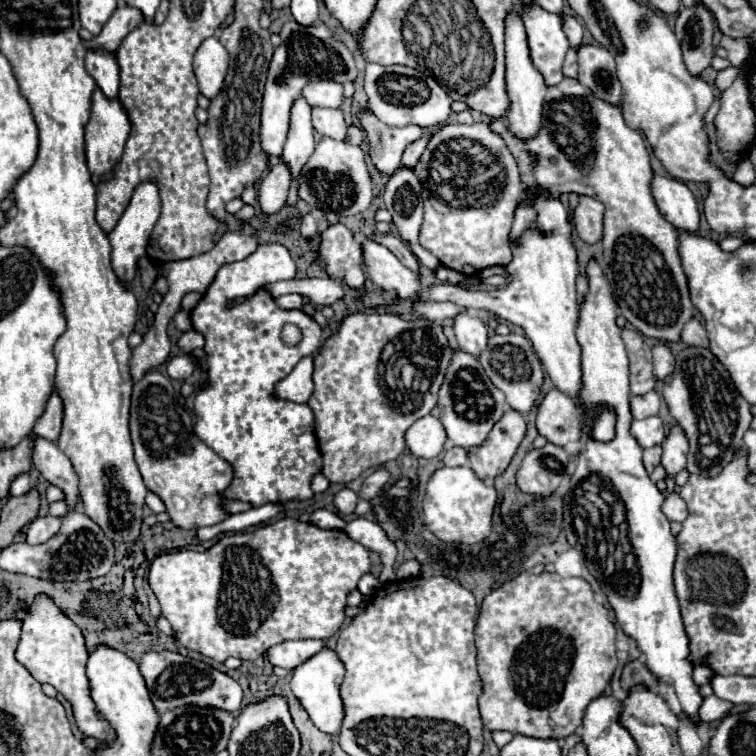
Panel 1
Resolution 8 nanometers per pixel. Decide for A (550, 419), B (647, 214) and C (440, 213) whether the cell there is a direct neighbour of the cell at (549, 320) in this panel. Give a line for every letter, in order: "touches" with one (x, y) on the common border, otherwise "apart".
A: touches (565, 393)
B: touches (537, 216)
C: touches (511, 258)

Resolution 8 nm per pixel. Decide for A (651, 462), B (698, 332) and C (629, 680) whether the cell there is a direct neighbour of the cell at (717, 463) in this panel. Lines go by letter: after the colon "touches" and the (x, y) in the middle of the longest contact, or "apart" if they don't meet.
A: apart
B: touches (698, 346)
C: apart

